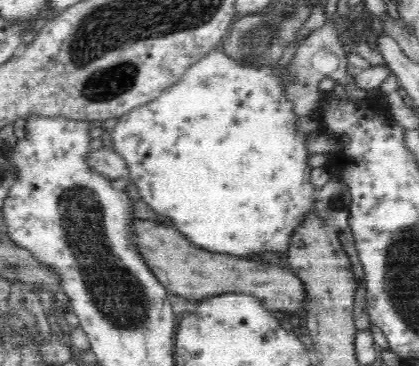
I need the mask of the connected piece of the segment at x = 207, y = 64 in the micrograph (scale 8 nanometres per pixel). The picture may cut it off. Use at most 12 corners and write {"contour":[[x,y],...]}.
{"contour":[[211,50],[111,127],[193,246],[287,255],[318,215],[283,63]]}

